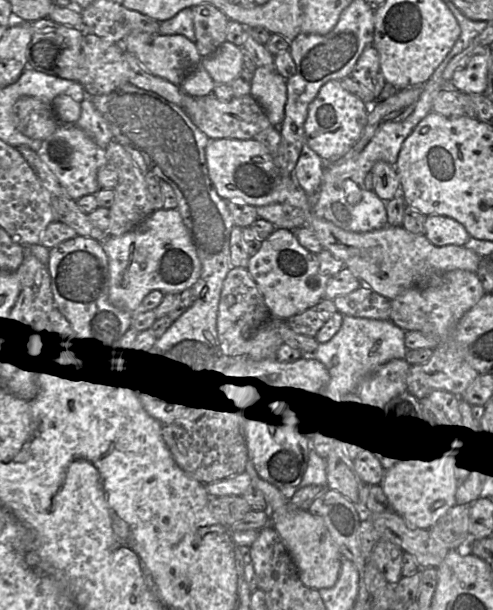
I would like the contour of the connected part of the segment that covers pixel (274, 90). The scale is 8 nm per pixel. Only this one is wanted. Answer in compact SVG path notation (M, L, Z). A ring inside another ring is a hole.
M257 67L253 73L250 94L263 108L271 125L279 127L284 119L286 79L276 70Z

